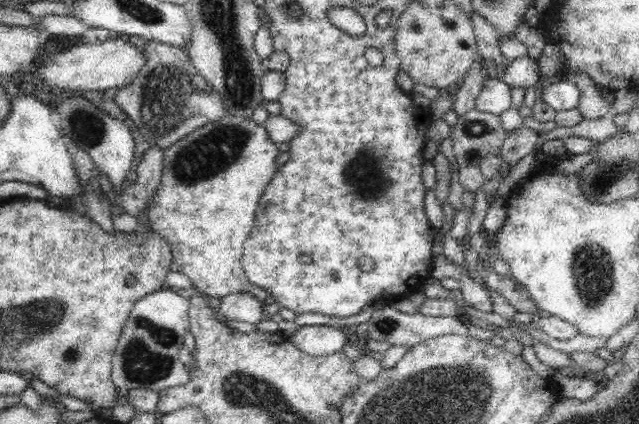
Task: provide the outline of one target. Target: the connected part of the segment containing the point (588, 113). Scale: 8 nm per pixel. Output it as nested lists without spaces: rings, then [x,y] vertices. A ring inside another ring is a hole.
[[[582,72],[579,76],[571,76],[571,78],[579,90],[579,100],[577,101],[577,108],[574,110],[581,115],[581,121],[599,120],[611,112],[614,101],[604,99],[590,78],[584,76]]]

